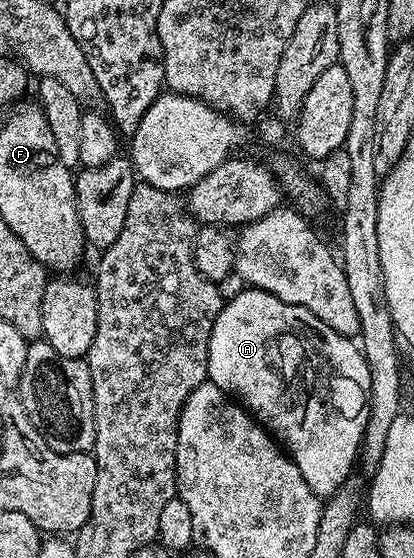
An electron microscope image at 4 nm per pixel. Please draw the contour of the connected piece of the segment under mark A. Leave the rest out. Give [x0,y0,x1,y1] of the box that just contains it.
[206,288,370,500]

